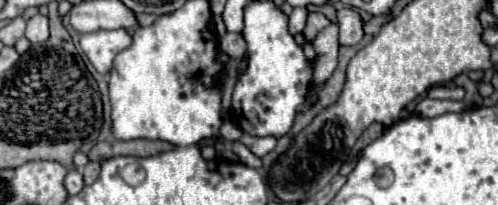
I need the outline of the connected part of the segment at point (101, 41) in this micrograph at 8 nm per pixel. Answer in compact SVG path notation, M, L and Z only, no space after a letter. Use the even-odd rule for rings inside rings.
M125 29L97 31L81 35L81 49L101 75L111 75L111 63L123 47L131 45L131 35Z

